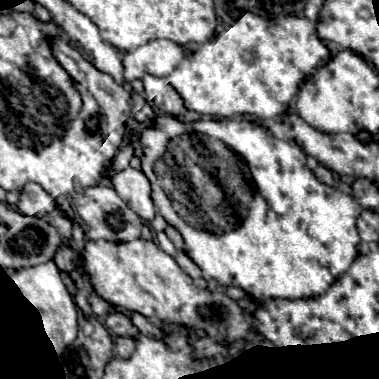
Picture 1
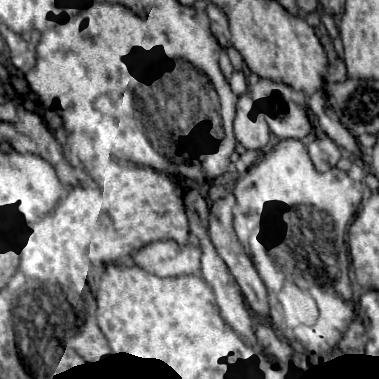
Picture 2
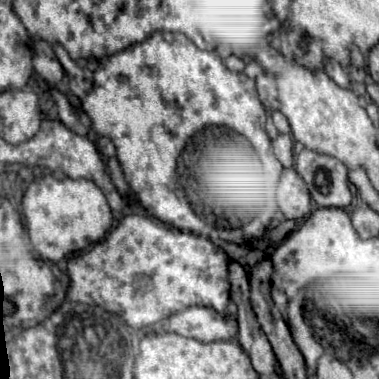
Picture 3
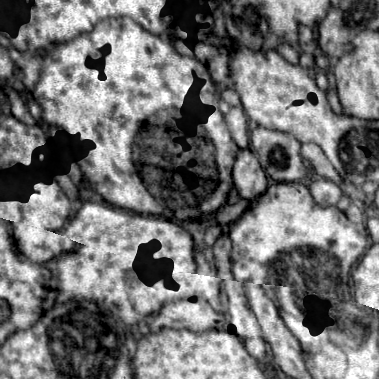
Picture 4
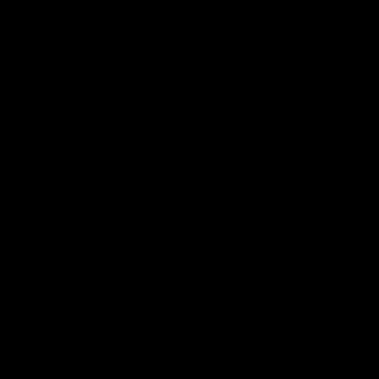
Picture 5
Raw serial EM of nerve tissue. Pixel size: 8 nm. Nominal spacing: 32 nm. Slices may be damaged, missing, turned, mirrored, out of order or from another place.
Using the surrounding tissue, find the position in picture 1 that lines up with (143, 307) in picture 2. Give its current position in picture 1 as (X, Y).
(165, 4)

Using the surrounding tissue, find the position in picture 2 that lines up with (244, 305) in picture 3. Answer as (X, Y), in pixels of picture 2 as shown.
(205, 238)

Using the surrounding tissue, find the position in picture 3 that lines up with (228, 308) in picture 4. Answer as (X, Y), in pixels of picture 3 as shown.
(236, 319)

